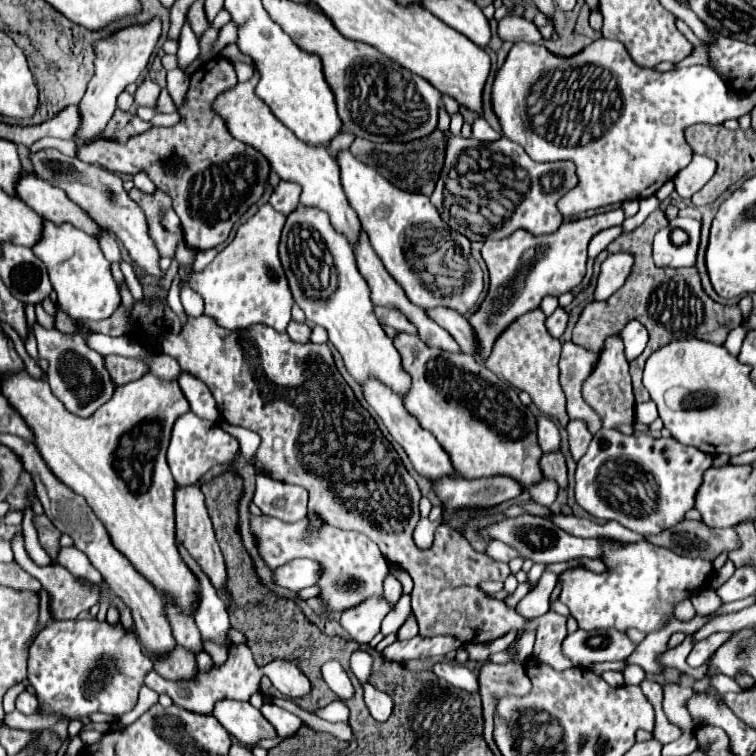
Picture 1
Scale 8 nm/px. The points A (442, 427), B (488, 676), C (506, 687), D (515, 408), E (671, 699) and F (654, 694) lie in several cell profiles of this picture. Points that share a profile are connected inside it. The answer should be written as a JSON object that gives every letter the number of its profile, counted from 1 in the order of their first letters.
{"A":1,"B":2,"C":2,"D":1,"E":3,"F":4}

